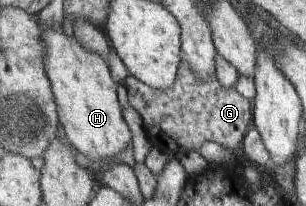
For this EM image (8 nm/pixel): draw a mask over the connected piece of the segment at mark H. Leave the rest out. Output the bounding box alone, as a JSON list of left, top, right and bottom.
[42,25,133,178]

